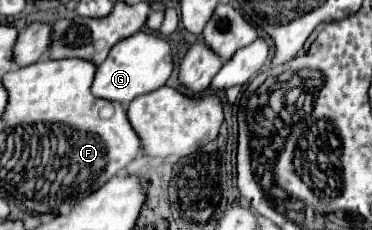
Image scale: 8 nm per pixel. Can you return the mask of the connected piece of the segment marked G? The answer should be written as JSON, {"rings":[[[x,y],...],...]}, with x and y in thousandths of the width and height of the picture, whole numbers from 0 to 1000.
{"rings":[[[374,135],[331,178],[320,178],[293,248],[266,283],[250,352],[250,413],[293,439],[320,439],[331,457],[347,457],[363,422],[406,404],[449,361],[449,343],[465,317],[465,239],[460,239],[460,196],[433,170],[427,152]]]}

